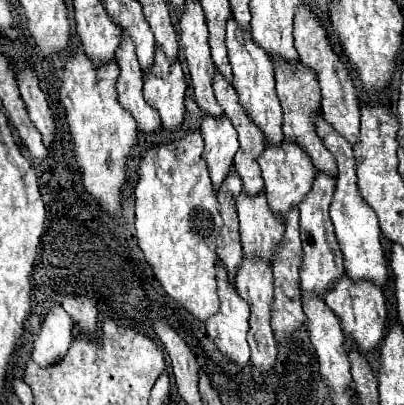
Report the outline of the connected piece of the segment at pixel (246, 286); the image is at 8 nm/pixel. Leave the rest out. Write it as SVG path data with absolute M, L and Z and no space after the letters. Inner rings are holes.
M244 259L242 271L238 273L236 289L238 289L240 297L250 305L248 343L250 343L250 351L252 351L252 365L256 369L268 373L274 369L274 363L276 363L276 341L274 341L272 329L270 329L270 311L272 311L272 303L274 303L274 279L272 279L272 269L268 267L268 263Z

